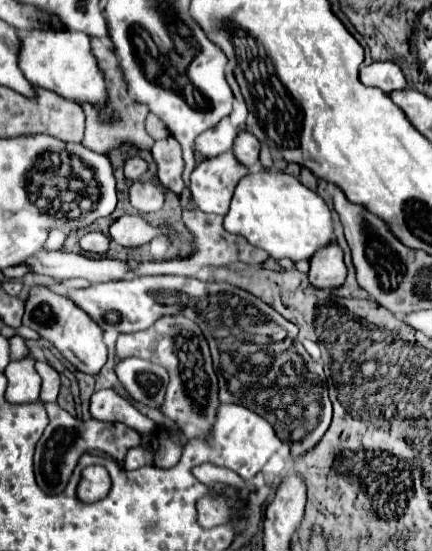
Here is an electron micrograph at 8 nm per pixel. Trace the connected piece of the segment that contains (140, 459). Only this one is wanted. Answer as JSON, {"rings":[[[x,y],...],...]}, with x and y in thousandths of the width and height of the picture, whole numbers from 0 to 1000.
{"rings":[[[331,811],[299,815],[289,833],[285,833],[289,851],[317,851],[317,848],[350,844],[350,840],[354,840],[354,822],[340,822],[340,815],[331,815]]]}

